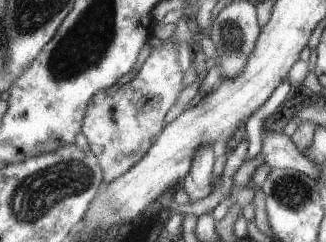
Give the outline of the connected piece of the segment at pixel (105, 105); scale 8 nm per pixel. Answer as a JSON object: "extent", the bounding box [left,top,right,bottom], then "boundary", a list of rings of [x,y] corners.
{"extent":[80,39,184,184],"boundary":[[[166,39],[152,48],[131,81],[117,84],[109,90],[100,90],[92,96],[82,118],[80,133],[85,136],[89,150],[98,158],[105,184],[130,169],[155,142],[160,130],[165,128],[163,117],[184,88],[182,76],[177,47]]]}

